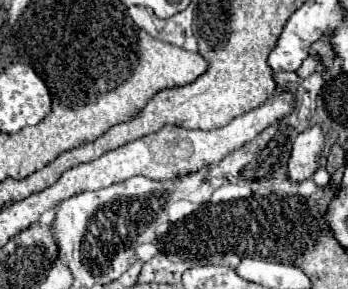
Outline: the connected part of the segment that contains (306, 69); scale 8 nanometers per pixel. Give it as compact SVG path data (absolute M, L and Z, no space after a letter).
M309 56L307 60L303 60L301 68L297 70L297 76L299 76L299 78L307 78L307 76L311 76L311 74L317 70L319 64L321 64L321 58L319 58L319 56Z

